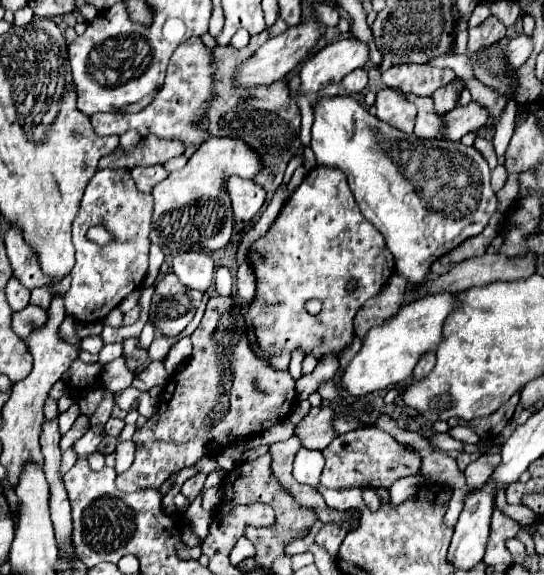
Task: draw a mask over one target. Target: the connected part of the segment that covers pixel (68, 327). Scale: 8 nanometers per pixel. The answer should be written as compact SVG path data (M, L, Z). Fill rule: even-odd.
M66 315L66 319L64 319L64 323L62 323L62 329L60 329L60 331L62 331L62 335L68 339L68 343L70 343L70 345L76 345L76 347L78 347L78 345L80 345L80 341L76 341L76 339L74 339L74 327L76 327L76 325L78 325L78 323L76 323L74 319L70 319L70 315Z

